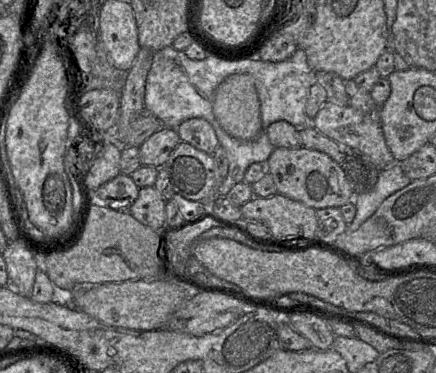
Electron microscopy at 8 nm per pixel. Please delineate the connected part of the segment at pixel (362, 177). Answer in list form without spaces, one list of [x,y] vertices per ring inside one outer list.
[[[316,128],[299,132],[302,146],[330,156],[343,170],[354,195],[371,191],[378,181],[380,170],[360,151],[338,143]]]

